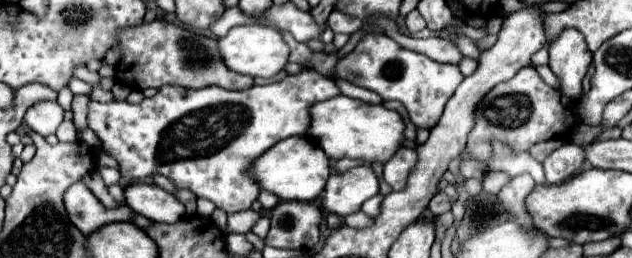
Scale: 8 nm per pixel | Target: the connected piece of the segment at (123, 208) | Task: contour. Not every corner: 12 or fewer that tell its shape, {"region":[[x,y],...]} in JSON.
{"region":[[74,183],[64,193],[68,219],[92,235],[114,221],[132,221],[128,205],[106,209]]}

